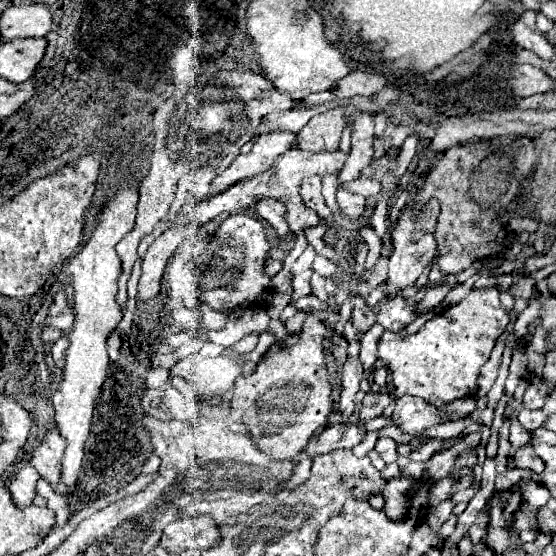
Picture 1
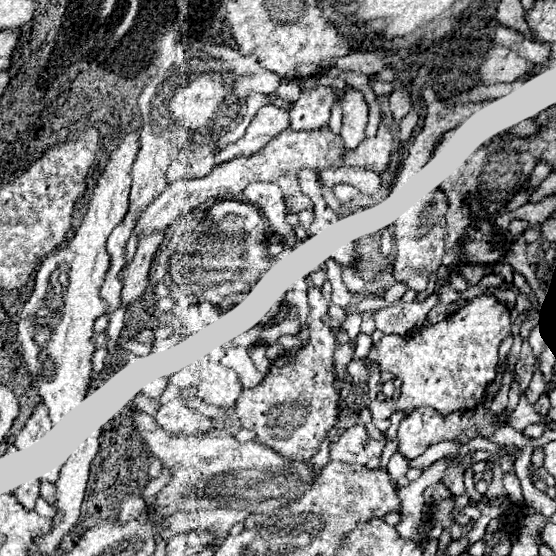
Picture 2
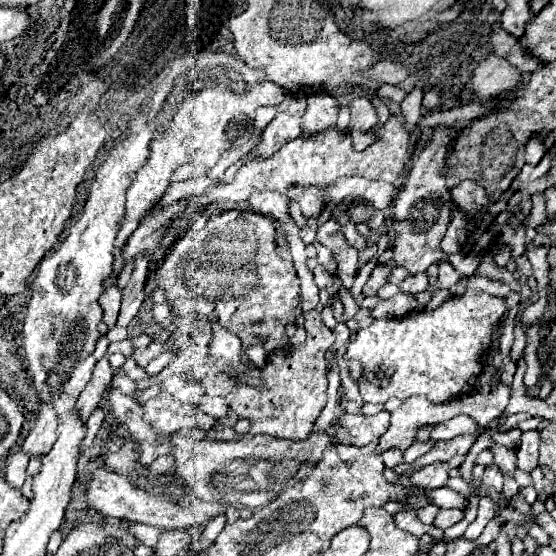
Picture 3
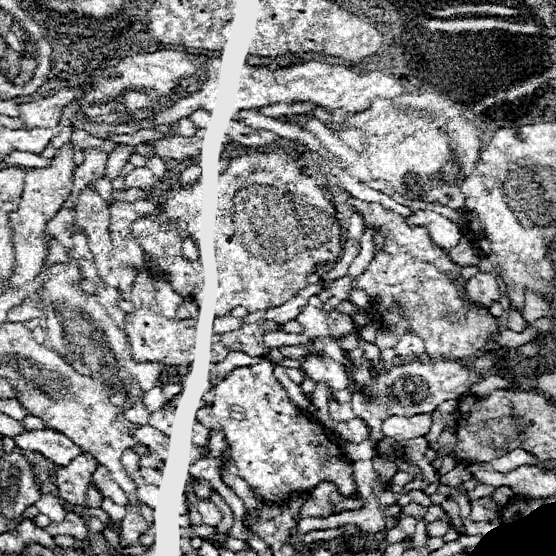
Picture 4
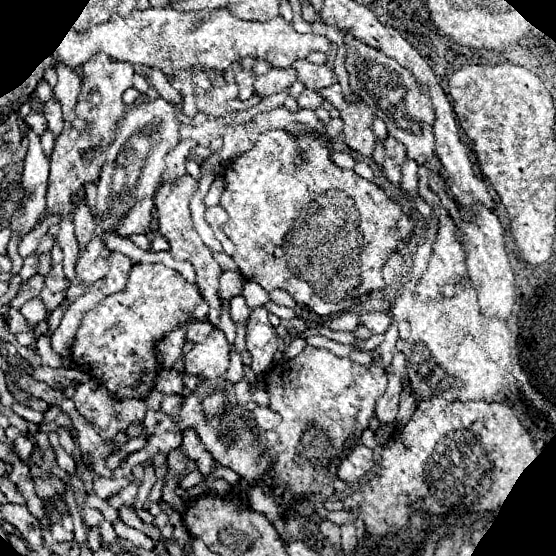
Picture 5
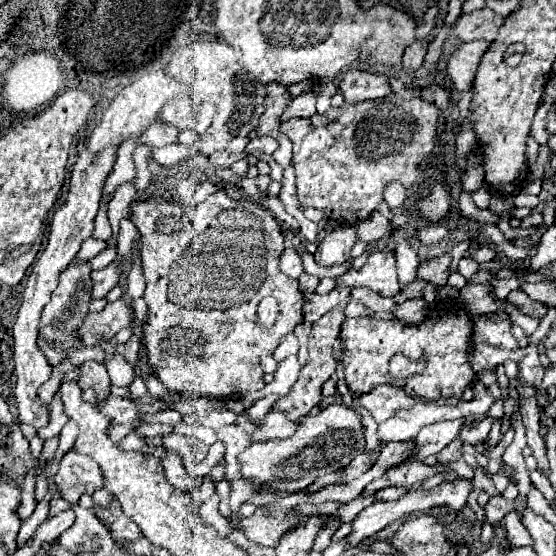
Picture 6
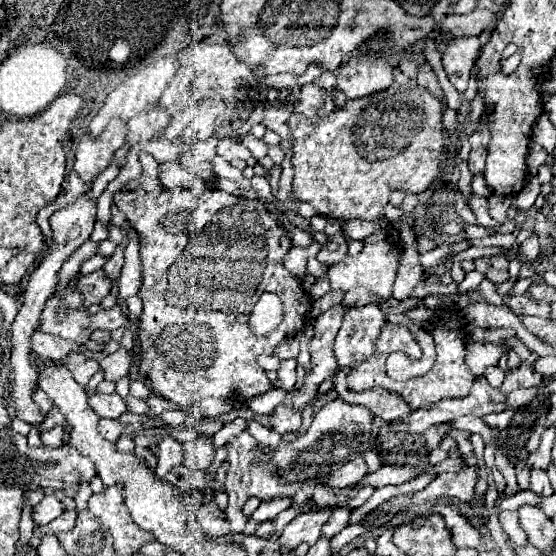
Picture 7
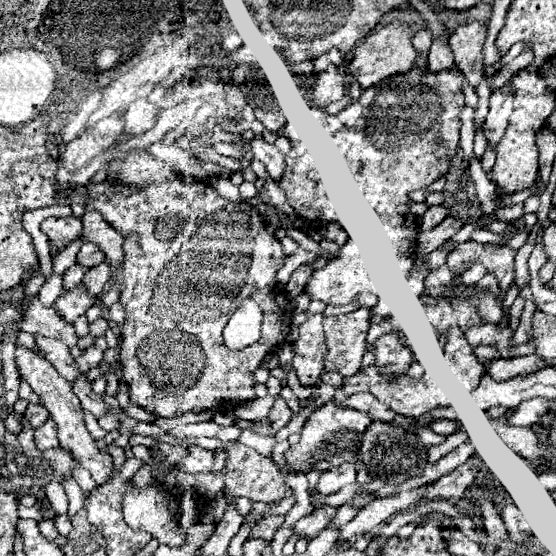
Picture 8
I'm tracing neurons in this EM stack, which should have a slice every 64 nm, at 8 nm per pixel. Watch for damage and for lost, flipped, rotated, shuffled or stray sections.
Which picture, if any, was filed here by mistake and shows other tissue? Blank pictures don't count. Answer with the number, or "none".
none

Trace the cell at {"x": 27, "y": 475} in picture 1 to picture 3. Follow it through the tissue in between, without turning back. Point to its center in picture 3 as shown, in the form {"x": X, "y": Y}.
{"x": 16, "y": 475}

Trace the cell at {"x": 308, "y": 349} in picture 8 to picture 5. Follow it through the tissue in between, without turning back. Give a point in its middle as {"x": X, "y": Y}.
{"x": 172, "y": 200}

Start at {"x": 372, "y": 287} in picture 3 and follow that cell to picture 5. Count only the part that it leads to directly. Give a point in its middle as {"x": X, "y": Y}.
{"x": 207, "y": 360}

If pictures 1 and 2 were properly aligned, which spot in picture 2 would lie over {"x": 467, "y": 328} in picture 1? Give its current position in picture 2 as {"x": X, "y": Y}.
{"x": 474, "y": 338}

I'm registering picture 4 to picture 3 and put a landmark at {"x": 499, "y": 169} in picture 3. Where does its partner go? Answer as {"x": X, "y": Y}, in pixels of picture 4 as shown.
{"x": 474, "y": 441}

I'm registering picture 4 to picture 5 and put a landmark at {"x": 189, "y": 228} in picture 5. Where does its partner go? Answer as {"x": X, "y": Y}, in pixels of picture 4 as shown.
{"x": 189, "y": 337}

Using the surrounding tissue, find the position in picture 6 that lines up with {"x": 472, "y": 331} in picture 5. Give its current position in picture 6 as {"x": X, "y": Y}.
{"x": 186, "y": 99}

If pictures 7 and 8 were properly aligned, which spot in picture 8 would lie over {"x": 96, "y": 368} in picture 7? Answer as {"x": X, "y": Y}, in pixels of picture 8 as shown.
{"x": 87, "y": 374}

